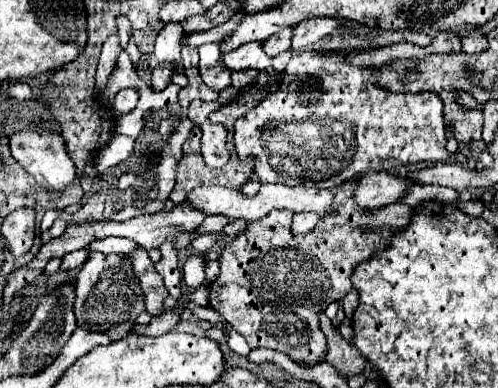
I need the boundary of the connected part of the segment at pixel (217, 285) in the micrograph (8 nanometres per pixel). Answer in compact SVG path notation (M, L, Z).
M347 198L335 206L333 214L319 218L309 234L295 236L291 232L293 214L275 210L223 246L221 274L209 286L209 304L245 336L251 348L263 346L285 352L295 362L319 364L327 352L327 340L319 326L325 304L339 302L351 290L355 266L387 250L391 236L407 228L413 214L415 208L407 204L359 208L355 198Z

